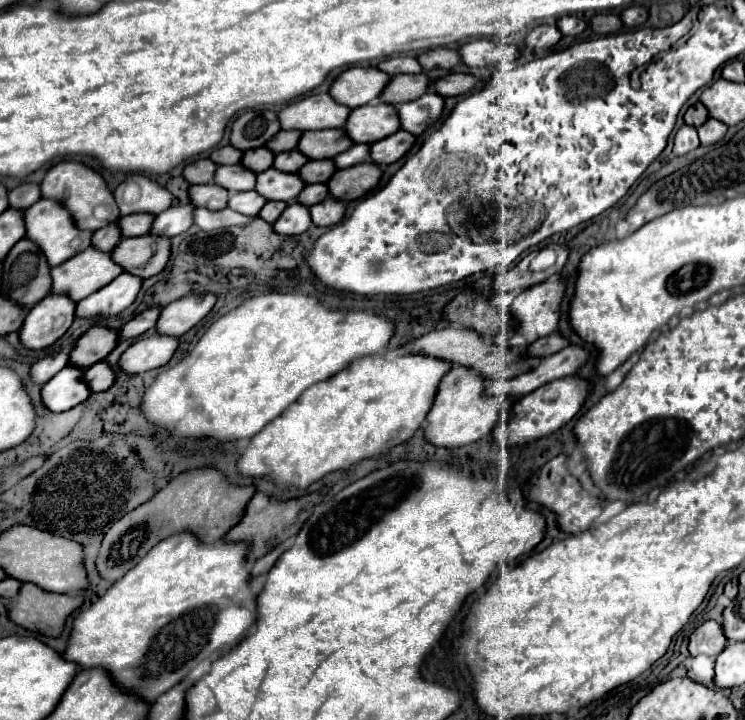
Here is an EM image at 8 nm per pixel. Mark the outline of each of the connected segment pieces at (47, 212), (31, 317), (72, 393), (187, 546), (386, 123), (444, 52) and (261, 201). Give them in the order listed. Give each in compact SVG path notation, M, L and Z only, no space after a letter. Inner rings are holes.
M40 198L36 204L32 204L24 212L24 220L26 220L26 238L30 238L32 242L36 242L42 248L50 266L62 264L64 260L72 258L74 254L86 250L92 244L94 232L80 230L76 222L72 222L72 214L68 214L68 210L64 210L64 206L60 206L60 202L56 200Z
M48 294L38 302L24 320L20 340L26 348L46 348L54 344L74 322L76 302L66 294Z
M66 366L62 368L48 384L42 388L42 400L52 412L66 412L90 398L92 390L88 390L88 382L84 382L84 370L76 370L76 366Z
M172 534L172 538L158 542L140 566L134 566L98 602L76 616L64 658L82 668L102 666L126 690L154 702L160 694L184 680L204 658L224 646L236 646L254 624L258 594L252 592L248 552L250 542L222 538L206 544L196 534Z
M380 102L376 106L366 104L350 112L344 128L354 142L374 144L400 130L400 116L396 108L388 106L386 102Z
M432 48L418 56L418 62L424 66L424 70L452 70L460 64L460 54L456 48Z
M256 190L250 192L236 192L230 196L228 200L228 208L244 214L244 216L258 216L258 212L262 210L262 206L266 204L266 198L260 198L260 194L256 194Z

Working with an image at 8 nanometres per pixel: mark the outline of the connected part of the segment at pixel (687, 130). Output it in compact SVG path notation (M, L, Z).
M684 124L678 132L676 132L676 138L674 138L674 154L676 156L682 156L682 154L688 154L692 152L694 148L698 148L700 142L698 142L698 132L696 128Z

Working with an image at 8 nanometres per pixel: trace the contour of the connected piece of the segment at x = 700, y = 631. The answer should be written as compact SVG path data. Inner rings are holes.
M706 620L702 626L698 626L692 632L688 650L692 656L698 656L698 654L718 656L720 650L724 650L724 646L726 646L726 638L724 638L722 626L716 620Z

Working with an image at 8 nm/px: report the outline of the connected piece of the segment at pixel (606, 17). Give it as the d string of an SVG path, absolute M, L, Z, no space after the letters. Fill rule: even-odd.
M596 14L590 26L596 34L616 34L622 30L622 20L616 14Z

